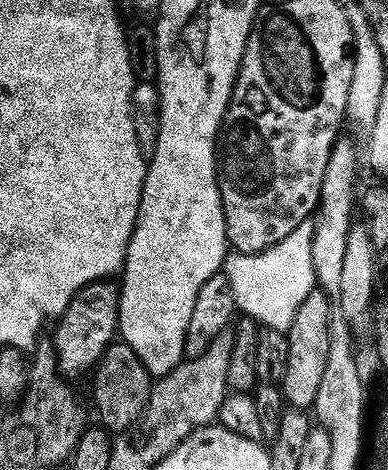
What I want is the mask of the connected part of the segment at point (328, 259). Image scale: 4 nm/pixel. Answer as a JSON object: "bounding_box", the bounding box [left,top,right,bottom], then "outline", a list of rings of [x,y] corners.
{"bounding_box":[312,140,357,303],"outline":[[[345,140],[338,141],[329,159],[327,173],[324,174],[324,186],[321,187],[321,202],[312,246],[313,268],[316,270],[317,285],[333,303],[340,300],[342,293],[341,280],[344,275],[345,251],[348,250],[348,234],[354,225],[352,212],[354,208],[356,210],[356,196],[354,200],[353,194],[357,174],[357,152]]]}

